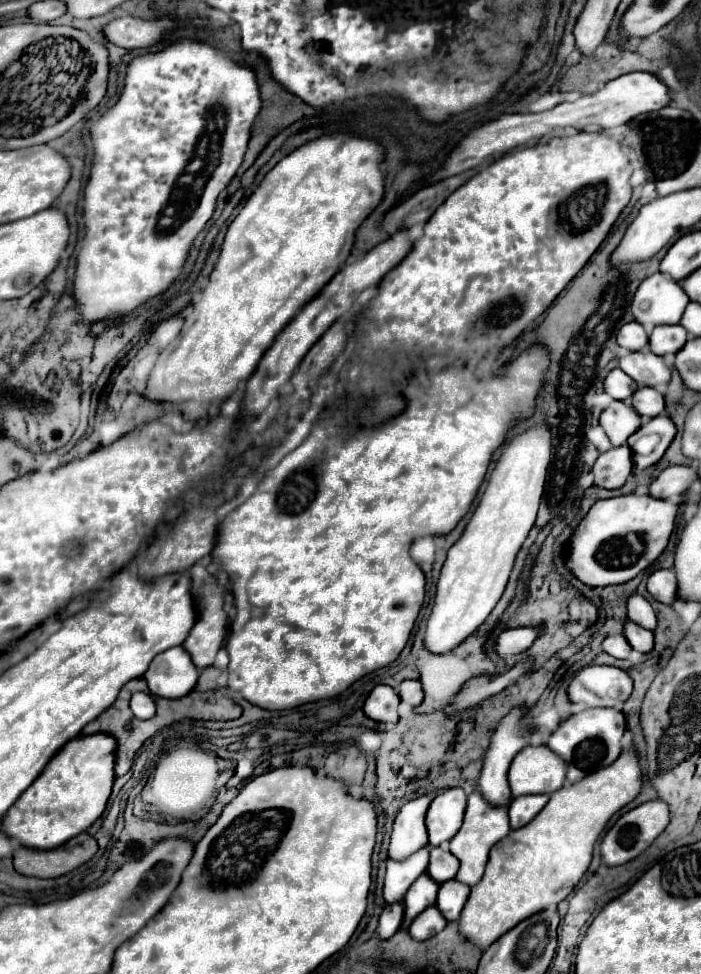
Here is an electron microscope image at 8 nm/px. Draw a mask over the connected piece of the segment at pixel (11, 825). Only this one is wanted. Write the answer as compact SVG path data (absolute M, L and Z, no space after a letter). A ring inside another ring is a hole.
M89 734L77 736L65 744L43 768L37 780L21 794L21 800L9 808L7 816L3 818L3 828L7 836L19 840L19 844L29 844L29 848L57 848L57 844L65 844L73 836L85 832L105 810L107 800L111 796L111 788L115 782L115 752L117 740L107 734Z

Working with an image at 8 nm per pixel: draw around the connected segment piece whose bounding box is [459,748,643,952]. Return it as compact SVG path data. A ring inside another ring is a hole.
M627 748L609 768L553 792L547 806L527 826L511 830L501 844L491 848L485 876L471 888L461 912L461 936L483 952L501 934L517 926L519 920L527 920L565 900L587 872L597 836L609 818L639 794L641 784L637 754L633 748Z

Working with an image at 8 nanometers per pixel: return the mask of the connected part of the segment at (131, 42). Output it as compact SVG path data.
M115 18L101 28L107 42L121 48L149 48L161 40L161 36L171 30L175 22L171 20L143 20L143 18Z

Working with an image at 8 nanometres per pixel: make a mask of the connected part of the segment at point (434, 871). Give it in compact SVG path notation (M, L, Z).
M431 848L431 856L429 856L429 866L425 870L431 880L435 880L437 884L443 884L447 880L453 880L453 876L457 874L457 858L443 848Z

